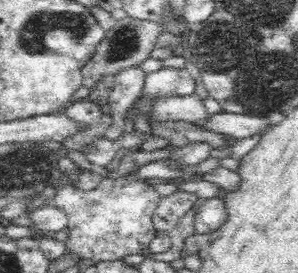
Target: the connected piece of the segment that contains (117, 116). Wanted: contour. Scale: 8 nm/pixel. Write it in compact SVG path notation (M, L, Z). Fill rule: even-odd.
M131 65L115 75L114 87L108 99L113 110L112 125L106 130L105 138L117 140L125 134L126 111L142 96L146 76L146 70L142 70L140 65Z

